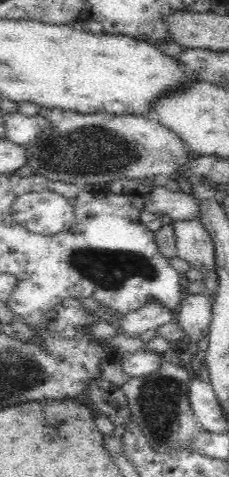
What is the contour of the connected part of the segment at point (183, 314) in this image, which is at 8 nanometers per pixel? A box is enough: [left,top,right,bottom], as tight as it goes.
[178,293,211,344]

